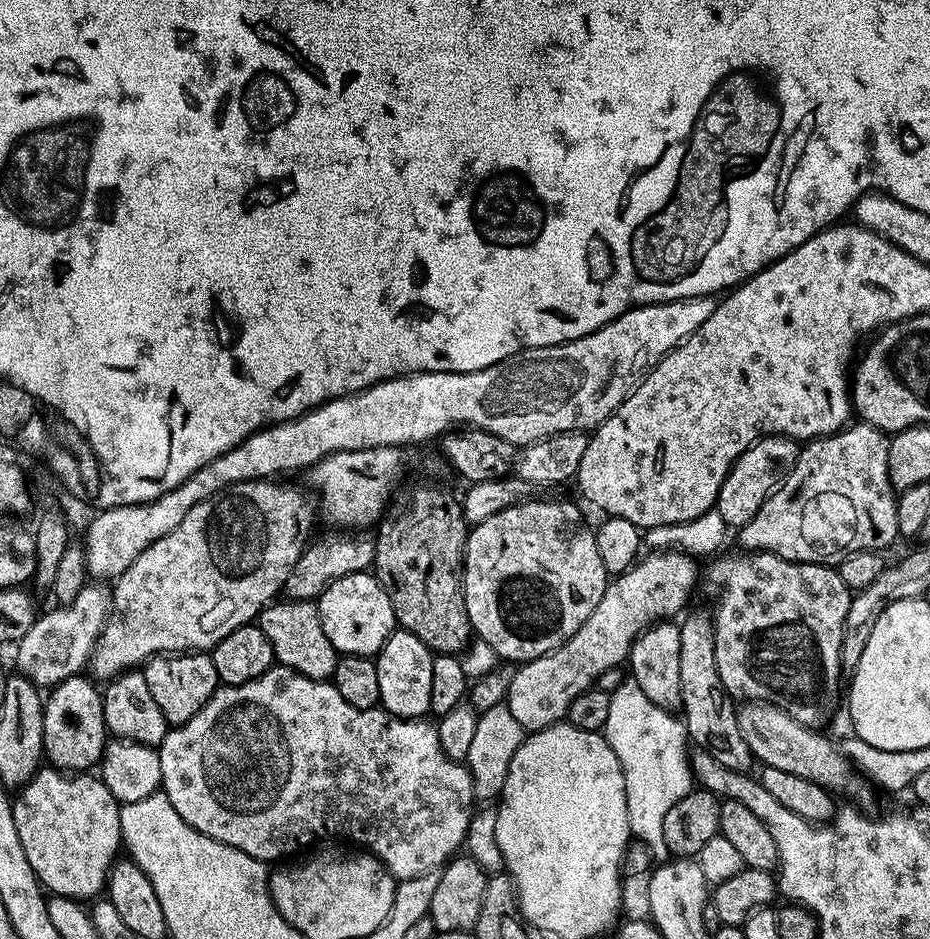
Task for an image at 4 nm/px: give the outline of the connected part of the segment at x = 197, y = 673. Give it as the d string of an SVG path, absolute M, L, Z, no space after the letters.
M204 650L154 656L143 665L142 671L146 686L150 686L150 695L158 702L158 710L162 710L162 718L166 718L169 726L190 722L221 687L218 670L214 670L212 657Z

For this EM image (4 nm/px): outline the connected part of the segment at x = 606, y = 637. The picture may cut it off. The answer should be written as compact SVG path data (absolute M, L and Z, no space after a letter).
M652 550L647 554L648 557L645 555L637 559L632 567L621 572L609 583L608 588L602 594L602 602L594 606L590 618L586 618L586 622L578 626L578 630L565 644L538 658L521 663L516 668L514 678L508 687L506 703L515 721L520 723L524 730L537 732L548 728L551 724L561 723L568 715L570 702L574 702L578 694L593 687L599 676L606 673L606 670L610 670L611 667L621 667L627 661L632 644L645 628L657 618L679 617L689 607L687 606L688 599L691 598L692 591L696 588L697 561L687 552L675 550Z

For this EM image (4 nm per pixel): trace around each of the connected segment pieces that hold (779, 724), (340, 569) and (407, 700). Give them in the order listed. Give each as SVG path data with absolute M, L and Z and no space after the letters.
M761 700L743 701L737 707L736 717L738 730L746 742L749 753L753 757L756 755L763 767L790 770L790 774L798 774L798 778L810 778L810 782L818 782L833 794L845 792L848 796L856 796L855 803L860 806L868 806L864 804L871 802L873 789L865 783L861 773L843 751L837 745L835 748L823 736L823 731L807 728L802 722L790 718L786 710Z
M336 530L333 536L324 536L307 545L301 552L290 578L286 578L282 589L289 600L315 601L338 578L346 578L355 572L367 572L373 567L376 559L376 541L368 534L353 534L348 530Z
M397 630L389 636L375 657L378 666L380 704L385 712L389 712L391 716L402 716L405 720L415 720L429 715L430 666L433 655L432 649L426 647L422 638L414 634Z

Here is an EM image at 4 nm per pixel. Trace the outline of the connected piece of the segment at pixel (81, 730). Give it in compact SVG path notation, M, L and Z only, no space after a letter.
M87 675L71 676L57 684L44 700L44 755L51 767L69 774L84 774L99 765L104 754L104 698Z

